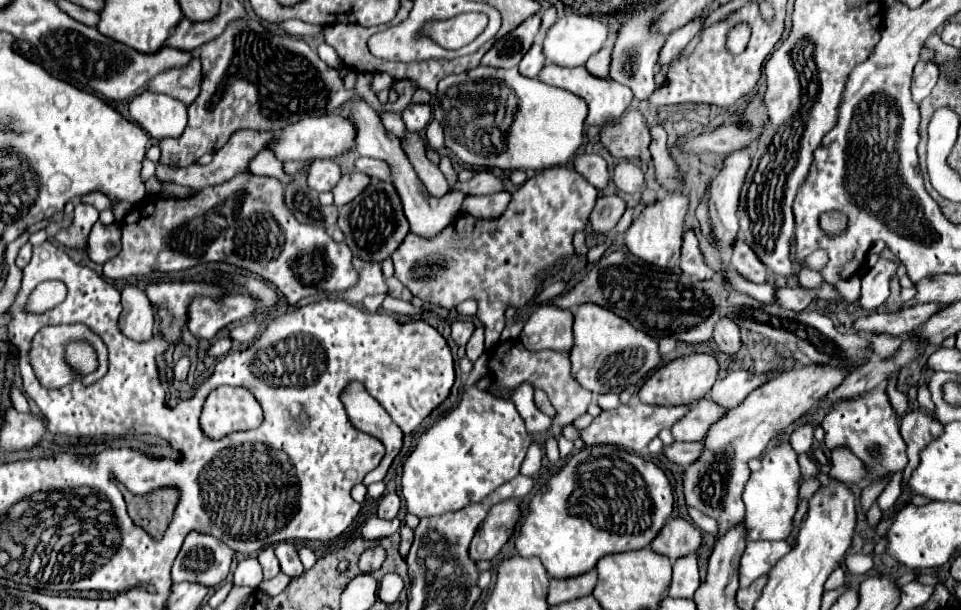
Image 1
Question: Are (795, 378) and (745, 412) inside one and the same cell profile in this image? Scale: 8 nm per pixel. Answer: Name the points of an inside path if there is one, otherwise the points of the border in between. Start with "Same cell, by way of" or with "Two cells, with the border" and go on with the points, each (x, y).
Same cell, by way of (774, 400)

